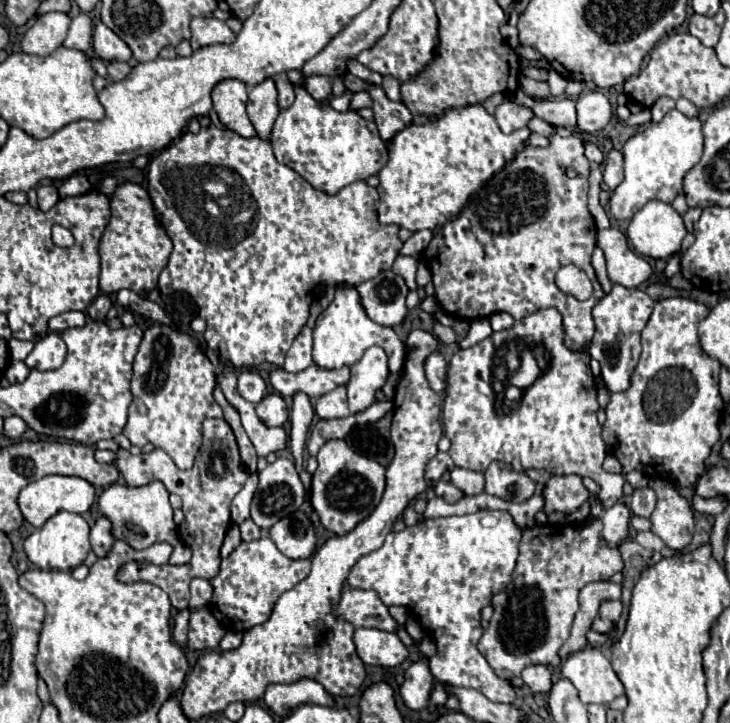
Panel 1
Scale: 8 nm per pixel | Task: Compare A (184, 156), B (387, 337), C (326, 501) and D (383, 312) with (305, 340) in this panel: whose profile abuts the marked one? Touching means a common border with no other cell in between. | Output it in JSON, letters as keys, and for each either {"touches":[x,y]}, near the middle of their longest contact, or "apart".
{"A":{"touches":[291,345]},"B":{"touches":[312,347]},"C":"apart","D":"apart"}

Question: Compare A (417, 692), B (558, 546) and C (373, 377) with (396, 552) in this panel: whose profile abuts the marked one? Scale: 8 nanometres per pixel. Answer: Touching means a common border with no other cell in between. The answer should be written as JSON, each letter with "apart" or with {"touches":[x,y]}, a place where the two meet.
{"A":{"touches":[429,670]},"B":{"touches":[487,660]},"C":"apart"}

